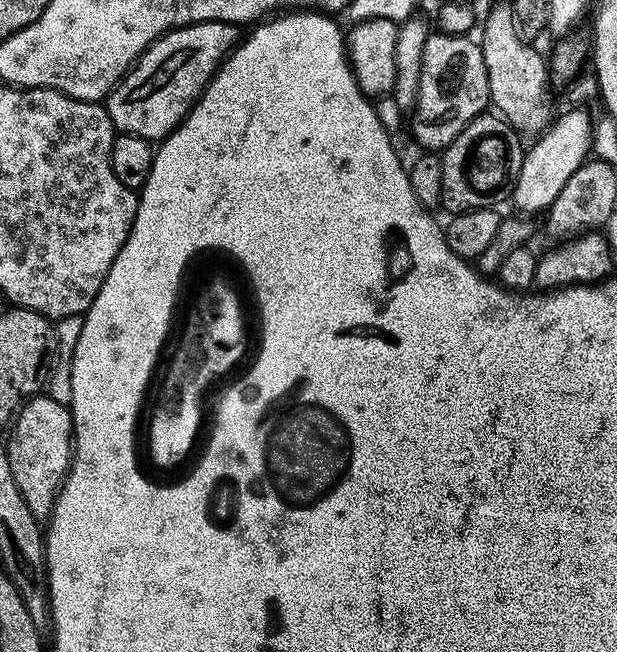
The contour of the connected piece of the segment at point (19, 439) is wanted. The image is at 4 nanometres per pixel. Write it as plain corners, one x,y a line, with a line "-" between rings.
47,394
33,396
24,401
24,407
11,421
12,437
6,440
10,470
18,490
37,518
52,514
56,495
64,485
64,477
72,466
72,414
69,405
54,402

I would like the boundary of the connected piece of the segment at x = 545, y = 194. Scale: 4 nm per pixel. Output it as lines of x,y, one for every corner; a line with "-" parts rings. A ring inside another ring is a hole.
572,106
569,112
564,112
555,117
549,124
545,132
541,132
539,136
531,141
530,147
525,151
524,161
522,162
522,170
518,170
518,178
516,184
512,187
511,203
516,203
517,213
528,214
524,212
540,212
543,213
554,202
554,198
558,198
558,194
562,194
562,186
566,186
570,174
574,174
574,170
578,170
578,166
582,166
585,160
589,159
592,147
592,133
594,131
593,117
588,117
583,112
583,107

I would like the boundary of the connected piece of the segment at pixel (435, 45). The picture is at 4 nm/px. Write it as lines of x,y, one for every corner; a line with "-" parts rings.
439,30
433,31
426,42
426,50
422,50
422,74
414,109
416,140
424,147
421,149
447,148
489,104
486,62
479,43
471,35
451,36

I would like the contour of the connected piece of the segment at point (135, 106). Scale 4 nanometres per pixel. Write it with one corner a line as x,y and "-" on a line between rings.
211,20
174,28
153,40
106,97
113,129
153,142
163,141
188,117
188,111
216,75
224,57
241,39
242,32
237,25

